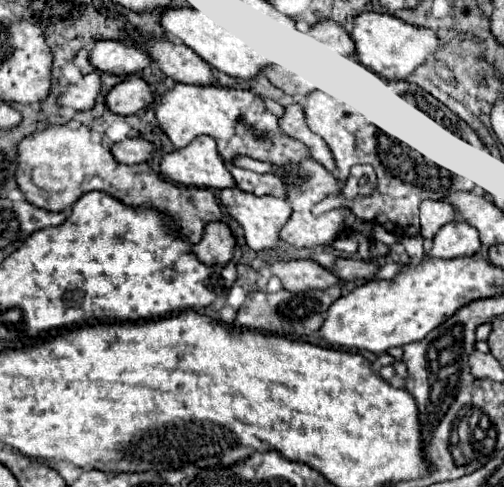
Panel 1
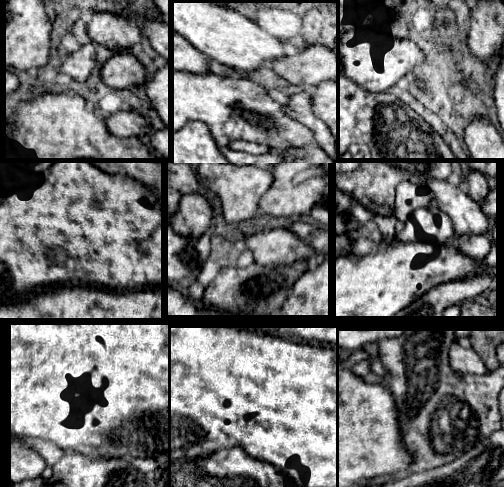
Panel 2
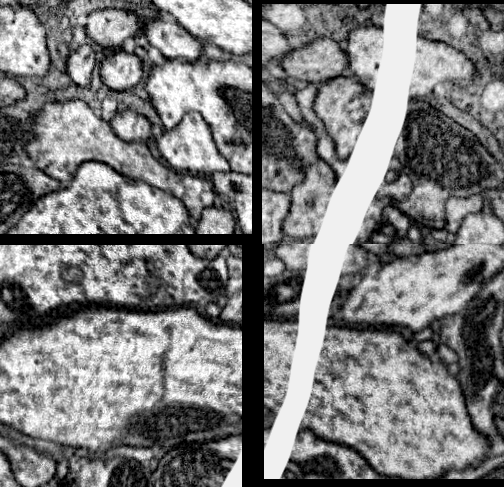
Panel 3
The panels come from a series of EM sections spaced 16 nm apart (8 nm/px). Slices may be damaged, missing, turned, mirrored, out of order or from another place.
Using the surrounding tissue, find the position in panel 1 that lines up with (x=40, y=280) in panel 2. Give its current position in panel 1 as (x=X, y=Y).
(x=56, y=324)

